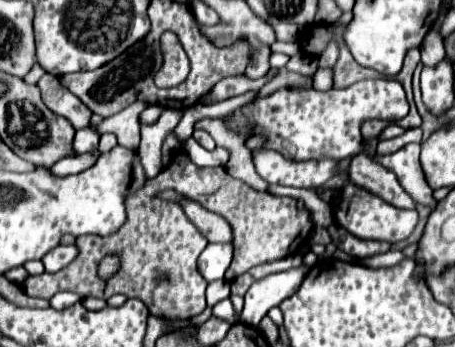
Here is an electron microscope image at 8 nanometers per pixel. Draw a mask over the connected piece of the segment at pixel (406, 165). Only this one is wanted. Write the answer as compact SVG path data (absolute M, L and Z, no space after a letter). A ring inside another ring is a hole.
M412 144L412 146L404 146L394 154L388 156L376 156L376 160L380 164L384 164L388 170L392 170L400 184L404 186L404 190L418 202L430 208L436 208L436 200L432 196L432 188L428 186L428 182L424 180L424 172L420 168L418 162L420 156L420 146Z

